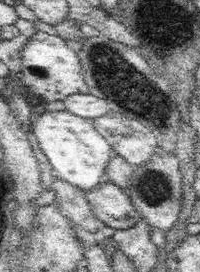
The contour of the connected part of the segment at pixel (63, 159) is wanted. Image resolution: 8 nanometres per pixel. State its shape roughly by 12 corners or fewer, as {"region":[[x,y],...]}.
{"region":[[66,109],[35,118],[54,178],[85,193],[114,151],[91,119]]}

